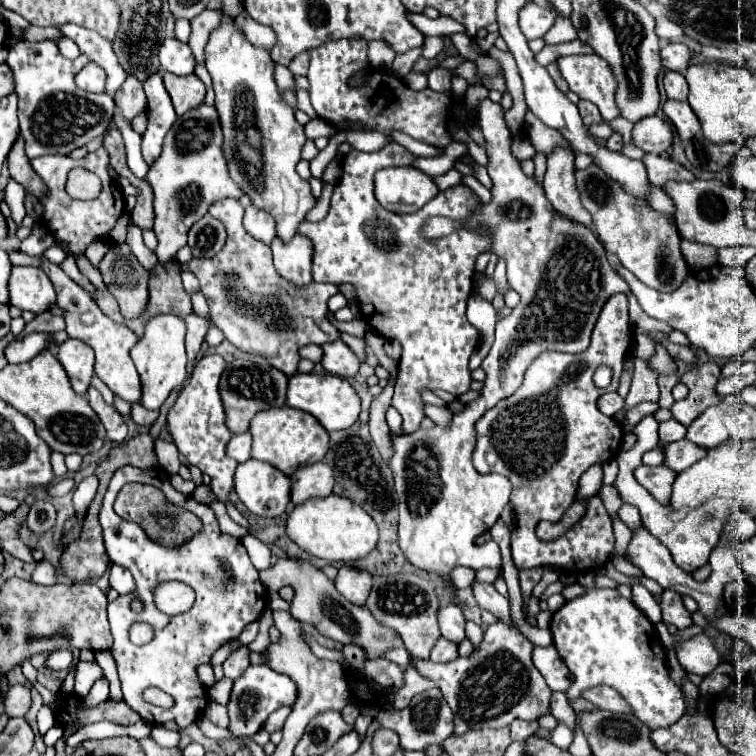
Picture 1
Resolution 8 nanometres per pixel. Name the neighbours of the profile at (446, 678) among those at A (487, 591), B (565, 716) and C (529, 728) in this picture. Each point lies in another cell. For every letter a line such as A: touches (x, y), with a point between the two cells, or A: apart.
A: touches (505, 624)
B: touches (548, 703)
C: touches (522, 719)

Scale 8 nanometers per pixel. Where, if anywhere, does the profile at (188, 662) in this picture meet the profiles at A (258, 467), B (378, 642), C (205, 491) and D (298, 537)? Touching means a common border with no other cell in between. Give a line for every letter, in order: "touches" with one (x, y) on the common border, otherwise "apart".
A: apart
B: touches (262, 583)
C: touches (200, 502)
D: apart

